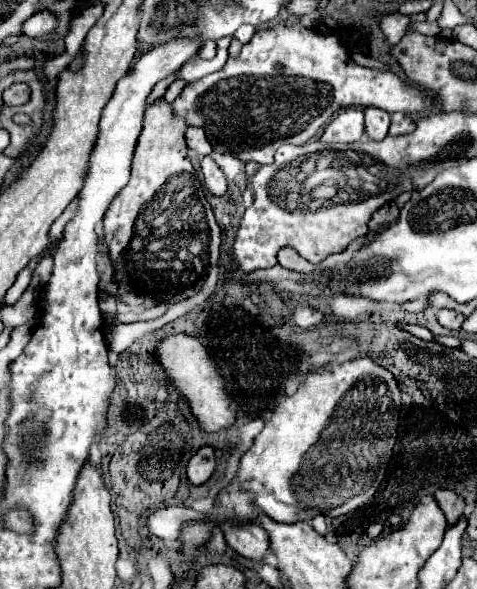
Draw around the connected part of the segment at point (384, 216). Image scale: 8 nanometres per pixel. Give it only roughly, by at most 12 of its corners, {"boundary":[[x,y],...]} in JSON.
{"boundary":[[395,202],[376,211],[368,223],[368,233],[379,231],[399,215]]}

